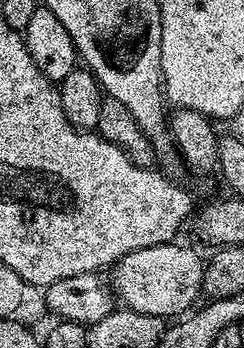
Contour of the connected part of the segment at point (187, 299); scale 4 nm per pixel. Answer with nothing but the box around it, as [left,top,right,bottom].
[110,242,205,318]

